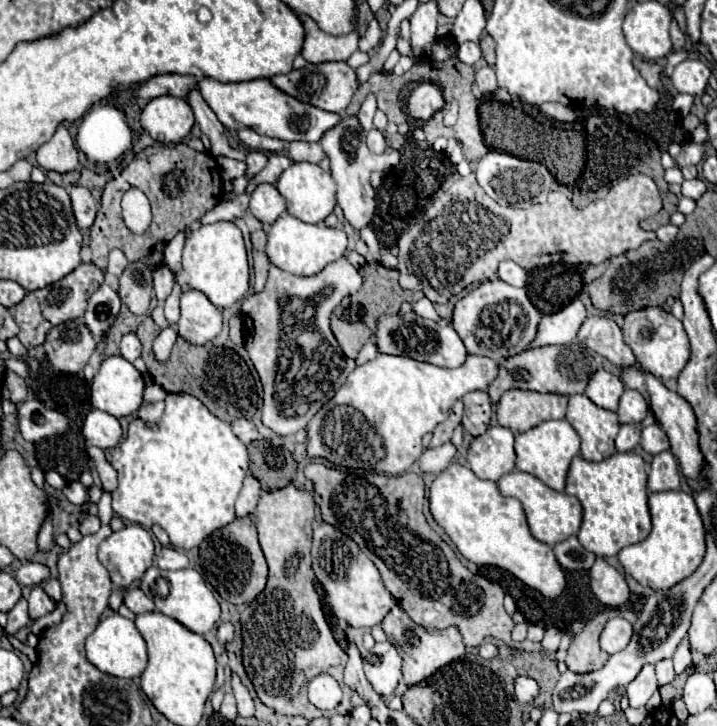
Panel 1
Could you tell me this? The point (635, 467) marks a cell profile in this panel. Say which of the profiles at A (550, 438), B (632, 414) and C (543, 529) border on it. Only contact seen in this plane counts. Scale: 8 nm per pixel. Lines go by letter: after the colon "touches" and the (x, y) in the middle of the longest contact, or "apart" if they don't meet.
A: touches (568, 470)
B: apart
C: touches (580, 505)

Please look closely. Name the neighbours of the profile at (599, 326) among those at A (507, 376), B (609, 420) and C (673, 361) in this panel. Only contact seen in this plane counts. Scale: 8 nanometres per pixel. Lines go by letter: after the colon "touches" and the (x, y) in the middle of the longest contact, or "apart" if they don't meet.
A: touches (585, 347)
B: apart
C: touches (630, 349)

